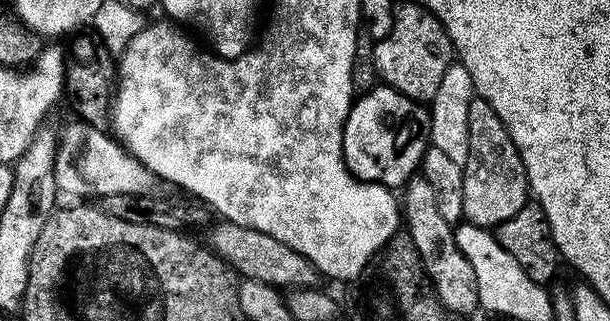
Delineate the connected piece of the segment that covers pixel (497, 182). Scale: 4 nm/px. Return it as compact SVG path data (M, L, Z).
M473 98L469 106L469 157L463 169L462 210L464 211L463 219L467 223L494 230L502 222L514 218L514 214L518 214L518 210L522 210L525 204L529 203L530 189L526 166L514 146L514 138L510 138L502 118L494 114L494 106L490 106L490 102L479 98Z

